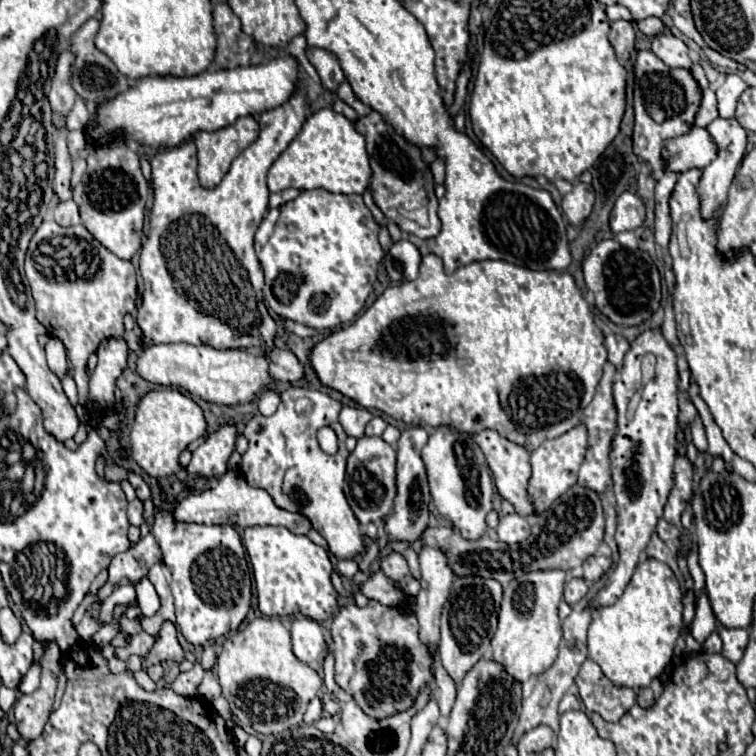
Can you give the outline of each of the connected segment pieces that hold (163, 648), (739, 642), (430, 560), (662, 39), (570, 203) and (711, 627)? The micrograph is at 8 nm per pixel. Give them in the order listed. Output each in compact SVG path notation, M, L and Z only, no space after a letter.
M164 620L160 628L160 640L156 640L152 650L142 658L142 670L146 670L152 664L160 664L162 660L184 660L184 650L176 638L176 626L168 620Z
M720 628L718 630L722 638L722 656L726 656L730 662L738 662L742 658L742 652L748 644L748 630L744 628Z
M424 546L420 552L420 592L418 592L418 608L416 618L420 626L420 642L430 646L430 656L434 658L434 650L440 644L440 610L448 600L450 586L454 582L454 574L446 564L444 552L438 552L430 546Z
M658 34L652 38L652 52L670 68L692 68L688 48L672 34Z
M576 182L574 190L564 196L562 210L572 226L582 226L594 206L594 190L590 184Z
M706 592L700 594L700 600L698 600L698 608L696 608L696 616L694 616L694 622L692 622L692 636L696 638L696 642L704 644L704 640L716 630L716 616L710 608L710 602L708 602L708 596Z

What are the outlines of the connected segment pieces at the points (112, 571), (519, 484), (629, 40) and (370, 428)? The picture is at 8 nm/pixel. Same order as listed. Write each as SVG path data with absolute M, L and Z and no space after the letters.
M150 532L134 546L130 548L128 552L123 552L116 555L108 566L108 582L98 590L98 600L106 600L114 586L120 582L123 578L128 578L132 584L138 584L148 568L160 561L162 558L162 552L158 548L158 542Z
M486 430L486 432L480 432L476 434L476 442L478 446L482 448L484 456L486 456L486 462L492 470L492 478L494 478L494 484L500 492L500 496L504 500L508 500L516 512L520 516L534 516L536 514L536 508L530 500L530 494L528 494L528 480L532 476L530 472L530 454L524 450L524 448L518 448L518 444L510 444L510 440L502 440L502 436L498 436L498 432L494 430Z
M616 20L610 24L610 44L616 50L616 56L620 62L628 62L630 54L634 50L634 42L636 42L636 34L630 22L626 20Z
M376 416L376 418L372 418L372 420L368 422L368 426L366 426L366 436L382 436L384 428L386 428L386 422L384 422L380 416Z

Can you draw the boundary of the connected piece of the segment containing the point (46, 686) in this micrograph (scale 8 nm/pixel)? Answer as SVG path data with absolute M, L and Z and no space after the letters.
M49 643L42 659L42 676L40 686L32 694L22 694L14 704L16 728L24 740L36 740L42 734L42 728L52 712L54 694L57 689L57 663L60 659L60 649L56 643Z

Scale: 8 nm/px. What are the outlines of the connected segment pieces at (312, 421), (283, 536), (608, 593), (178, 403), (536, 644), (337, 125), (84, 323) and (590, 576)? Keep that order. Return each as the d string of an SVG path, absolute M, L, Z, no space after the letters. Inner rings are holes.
M290 386L280 394L280 398L280 406L272 416L256 414L246 424L242 434L248 438L250 446L242 456L240 470L248 484L270 492L280 508L288 512L298 510L300 514L304 514L312 522L314 530L318 530L320 536L328 542L328 552L334 558L352 560L364 552L364 536L360 532L360 522L348 506L342 490L346 456L350 454L344 446L346 432L338 422L342 404L324 392L300 386ZM322 426L330 426L340 440L336 456L324 454L318 446L316 432Z
M248 526L242 538L256 578L258 608L264 616L306 616L316 622L330 620L338 612L338 592L330 582L332 564L328 552L308 536L292 534L284 526Z
M660 330L642 332L630 346L624 366L614 378L614 404L618 410L618 434L612 444L612 490L618 502L618 530L616 542L620 560L608 576L604 588L598 590L590 608L612 606L624 592L640 552L646 548L654 524L662 516L666 498L674 484L674 460L676 460L676 426L678 426L678 368L676 352L664 340ZM652 354L656 358L656 376L652 382L642 382L642 358Z
M164 388L148 392L136 410L134 424L130 428L130 456L136 464L152 478L170 478L180 470L180 454L190 442L200 438L206 432L206 420L200 406L186 398L182 392Z
M564 570L528 572L522 578L512 580L504 590L498 630L492 638L490 660L498 662L516 682L526 682L530 676L546 672L558 656L558 644L562 638L558 602L562 600L564 578Z
M322 108L306 118L298 136L276 158L268 170L268 188L270 192L280 192L286 188L324 188L338 194L362 194L368 188L370 178L372 170L364 146L364 136L356 132L354 124L346 116L334 112L332 108Z
M44 220L42 226L34 232L28 252L26 252L26 278L32 288L32 296L36 300L36 318L42 326L46 326L48 334L62 340L68 352L68 360L74 366L72 378L76 380L78 386L78 400L84 406L88 402L88 374L86 374L86 364L88 356L96 352L98 344L104 338L110 336L124 336L124 324L122 318L128 312L136 310L136 268L132 266L130 260L120 260L116 258L110 250L106 250L84 226L70 226L62 228L54 220Z
M590 556L586 562L584 562L584 578L588 582L596 582L604 576L604 572L612 566L612 560L606 558L606 556Z

